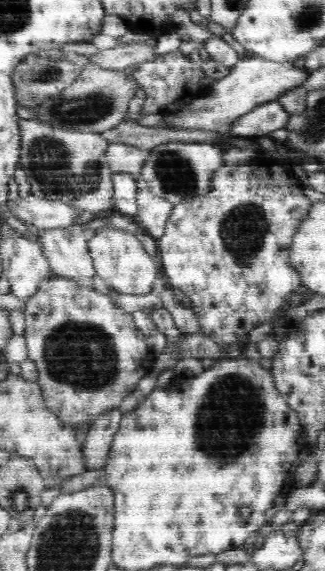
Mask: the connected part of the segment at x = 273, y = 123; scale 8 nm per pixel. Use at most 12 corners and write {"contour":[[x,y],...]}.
{"contour":[[279,100],[260,104],[233,124],[234,136],[269,136],[286,127]]}

